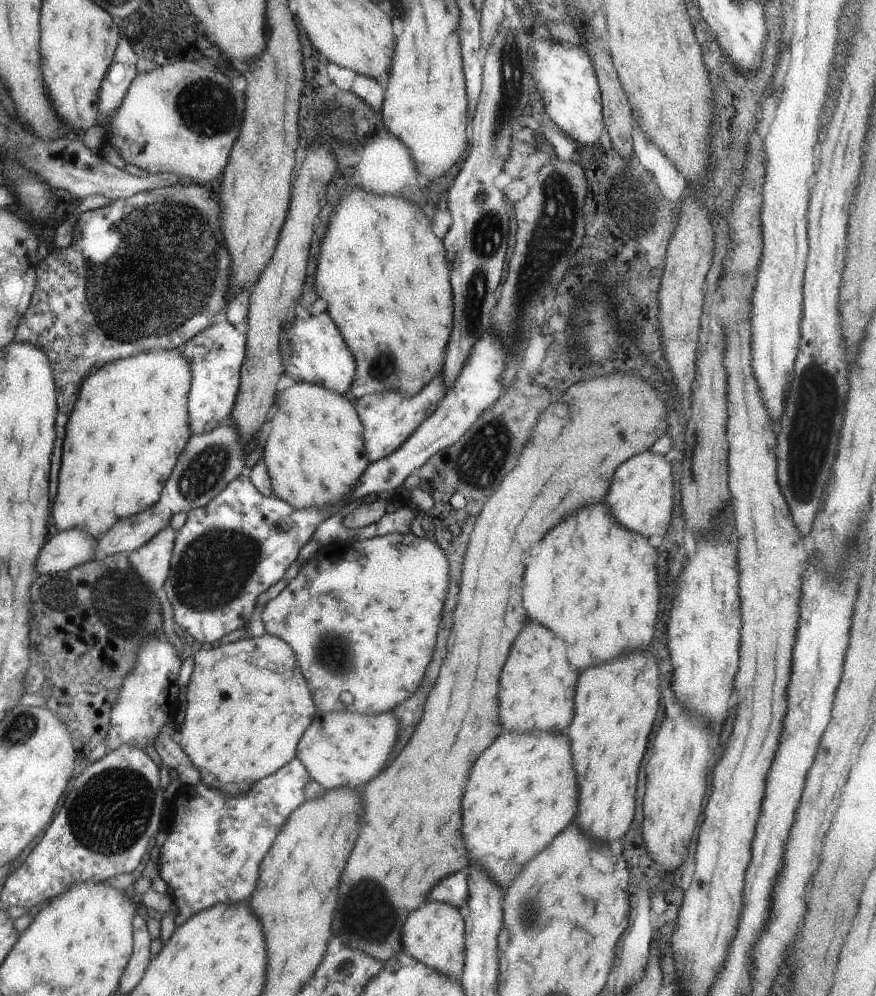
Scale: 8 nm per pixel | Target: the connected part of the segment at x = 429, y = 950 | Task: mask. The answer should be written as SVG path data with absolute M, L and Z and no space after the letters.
M427 902L413 910L400 932L402 951L436 970L439 974L458 979L464 965L464 920L457 907L439 902Z

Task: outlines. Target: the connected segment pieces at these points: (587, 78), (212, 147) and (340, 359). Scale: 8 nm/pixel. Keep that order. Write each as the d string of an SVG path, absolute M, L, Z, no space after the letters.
M533 34L527 49L531 63L531 76L537 97L544 105L552 125L573 139L579 148L589 148L603 136L602 98L593 65L586 50L579 45L551 39L542 39Z
M179 60L179 62L173 62L173 64L165 64L165 66L157 66L150 72L137 73L135 78L131 80L130 85L127 87L119 106L114 110L114 113L110 116L108 125L103 125L103 130L106 130L108 137L102 140L99 150L104 145L113 146L117 154L121 156L124 164L134 164L135 166L142 168L147 173L173 173L177 176L187 176L191 178L192 182L199 183L200 185L209 185L211 178L215 178L221 168L225 166L227 158L229 158L229 148L231 144L235 142L237 138L237 130L239 130L239 120L241 120L241 114L243 114L243 92L237 92L231 88L231 82L221 74L221 72L211 72L211 70L203 70L199 68L197 64L193 62L185 62L185 60Z
M326 311L309 318L294 318L292 323L287 323L280 331L280 362L284 368L284 373L295 383L309 383L323 387L324 389L348 395L354 374L355 363L353 355L345 341L340 337L335 323Z

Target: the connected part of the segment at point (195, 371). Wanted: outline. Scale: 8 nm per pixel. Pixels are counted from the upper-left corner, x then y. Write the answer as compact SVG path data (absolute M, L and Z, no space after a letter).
M222 318L191 337L178 351L189 362L191 382L188 396L190 434L204 433L225 423L233 408L240 383L240 368L246 345L245 332L237 330Z

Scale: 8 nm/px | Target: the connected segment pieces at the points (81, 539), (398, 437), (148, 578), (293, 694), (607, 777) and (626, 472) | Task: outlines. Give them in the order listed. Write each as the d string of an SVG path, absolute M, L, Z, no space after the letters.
M79 529L59 531L40 548L36 558L36 576L65 572L93 560L97 543L98 539Z
M441 374L430 378L425 386L421 387L415 394L404 395L401 391L379 391L360 396L353 400L358 417L364 428L362 439L368 461L372 463L378 458L383 458L393 452L411 433L415 427L430 415L443 398L446 386L442 381Z
M168 524L144 545L127 553L129 564L151 594L155 594L167 578L175 533Z
M264 633L259 637L249 637L238 639L232 643L225 643L210 648L209 650L199 649L193 654L193 670L186 685L186 701L182 705L182 712L178 732L178 744L182 751L188 756L191 764L198 770L200 780L207 787L213 787L226 795L238 795L245 792L257 779L271 774L286 762L289 762L296 753L296 744L299 737L305 732L309 723L313 720L317 710L314 707L312 696L307 686L304 676L297 676L297 665L295 664L295 655L288 644L285 644L280 638Z
M649 650L629 652L591 668L577 678L575 712L567 738L577 774L577 826L593 840L617 840L633 818L637 770L659 710L659 670Z
M641 452L627 458L615 472L605 496L605 506L627 530L639 532L647 538L657 534L663 536L669 526L673 508L673 482L671 481L670 457L658 453Z

